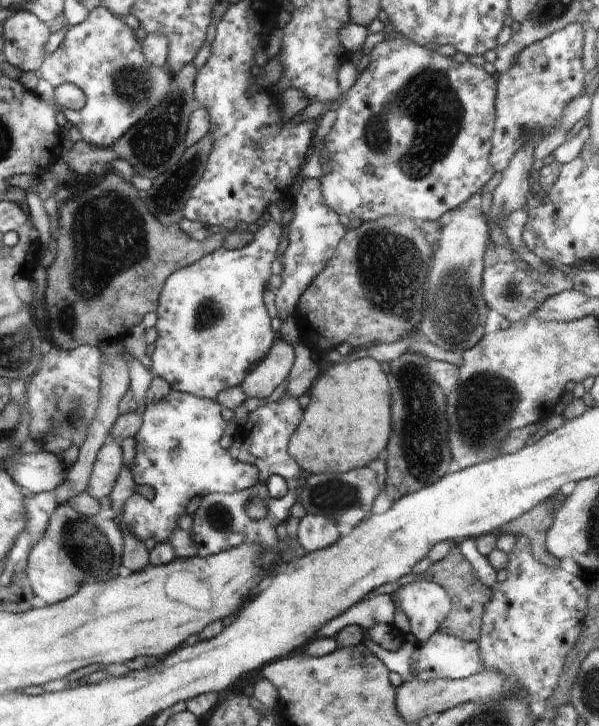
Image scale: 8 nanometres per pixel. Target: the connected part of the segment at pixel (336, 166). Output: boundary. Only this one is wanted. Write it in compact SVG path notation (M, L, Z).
M394 38L378 43L370 52L370 62L366 69L335 106L337 118L322 147L323 152L330 156L328 164L323 165L322 176L320 176L324 202L336 214L346 214L350 219L358 218L362 222L373 221L382 216L406 216L419 223L425 220L439 222L442 214L450 210L454 211L462 202L472 200L475 195L478 196L481 188L496 172L488 162L495 127L496 93L496 77L489 75L483 67L478 67L468 60L458 63L451 57L445 57L438 51L427 50L407 38Z

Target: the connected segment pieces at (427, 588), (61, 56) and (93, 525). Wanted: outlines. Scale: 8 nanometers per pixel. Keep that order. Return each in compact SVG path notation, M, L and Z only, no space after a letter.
M422 577L404 580L391 599L394 608L399 608L410 621L411 633L419 644L438 631L451 609L448 592Z
M104 4L89 12L89 17L83 22L69 28L60 47L46 55L39 72L53 87L70 83L84 92L84 106L76 111L64 108L63 114L80 130L83 140L101 148L111 147L118 142L128 132L128 128L136 126L152 108L156 108L168 94L175 75L167 65L152 66L142 54L142 42L137 39L135 31L123 19L114 16Z
M68 503L59 504L48 518L48 528L28 556L28 580L35 596L53 605L70 598L84 584L108 582L122 572L124 539L112 518L80 514Z

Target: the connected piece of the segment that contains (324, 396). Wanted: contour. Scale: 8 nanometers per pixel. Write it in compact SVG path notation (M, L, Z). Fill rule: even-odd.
M372 357L356 358L346 362L335 363L322 376L316 377L308 394L310 404L304 410L304 418L296 427L288 441L288 454L303 470L312 474L322 472L345 473L360 466L370 464L378 452L382 452L388 444L388 436L392 432L390 420L390 388L386 374L380 368L382 364ZM354 420L360 422L360 428L354 430Z

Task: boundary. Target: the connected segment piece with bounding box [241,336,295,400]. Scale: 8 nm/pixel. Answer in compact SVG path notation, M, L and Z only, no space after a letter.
M278 338L272 344L270 352L251 370L241 382L247 398L268 398L284 380L295 361L294 346Z

